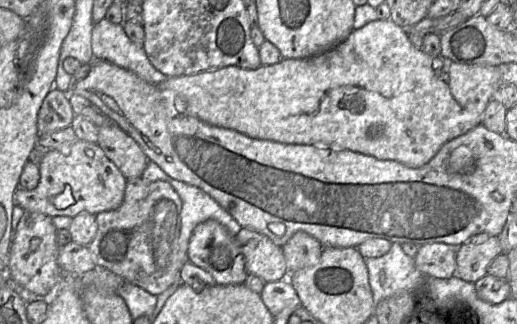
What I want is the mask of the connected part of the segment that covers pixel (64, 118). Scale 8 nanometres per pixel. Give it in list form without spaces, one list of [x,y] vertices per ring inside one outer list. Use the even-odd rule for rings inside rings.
[[[53,87],[39,109],[38,132],[46,134],[69,127],[74,116],[75,113],[69,102],[69,93]]]

